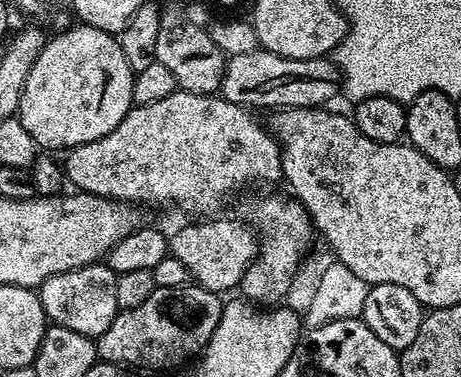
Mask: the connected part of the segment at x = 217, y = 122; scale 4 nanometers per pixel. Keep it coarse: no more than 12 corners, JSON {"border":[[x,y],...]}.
{"border":[[179,88],[62,158],[77,191],[216,216],[280,182],[251,109]]}

